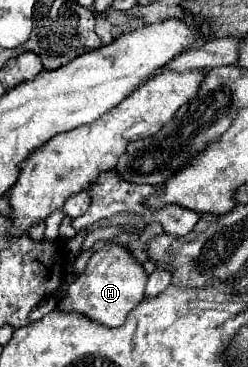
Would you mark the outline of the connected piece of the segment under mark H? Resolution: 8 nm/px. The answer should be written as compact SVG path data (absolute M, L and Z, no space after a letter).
M109 243L97 253L93 253L87 263L87 269L79 275L79 279L69 285L65 297L61 299L61 309L73 309L97 323L119 327L123 325L127 315L145 299L147 281L149 275L145 267L135 259L135 255L121 243Z

